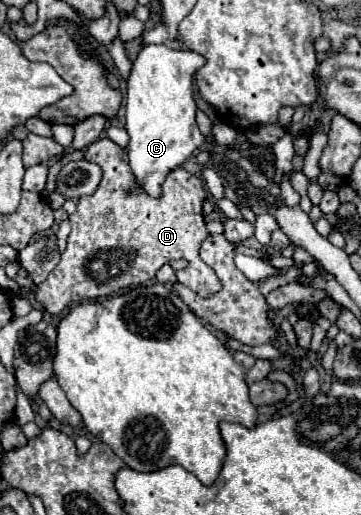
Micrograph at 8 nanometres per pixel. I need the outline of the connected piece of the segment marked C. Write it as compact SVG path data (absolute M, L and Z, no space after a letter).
M145 45L137 59L133 61L131 75L127 79L127 133L131 137L127 145L129 153L129 165L137 177L137 183L151 195L161 195L161 183L165 181L167 173L175 167L179 167L203 141L205 137L199 133L195 123L197 103L193 99L193 77L197 69L205 65L205 57L199 53L193 53L191 49L173 49L165 45Z

